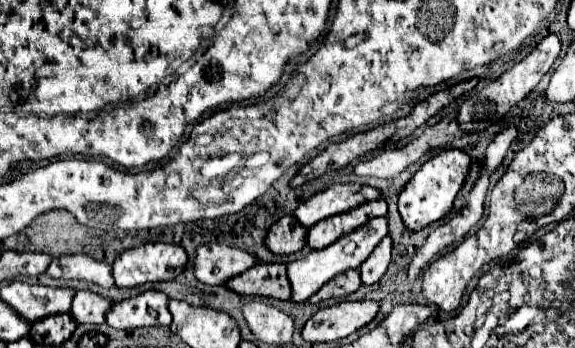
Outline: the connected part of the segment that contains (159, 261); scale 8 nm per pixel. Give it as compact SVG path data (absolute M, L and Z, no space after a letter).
M148 243L124 251L112 265L112 275L118 289L138 287L142 283L172 281L184 271L188 257L178 245Z

